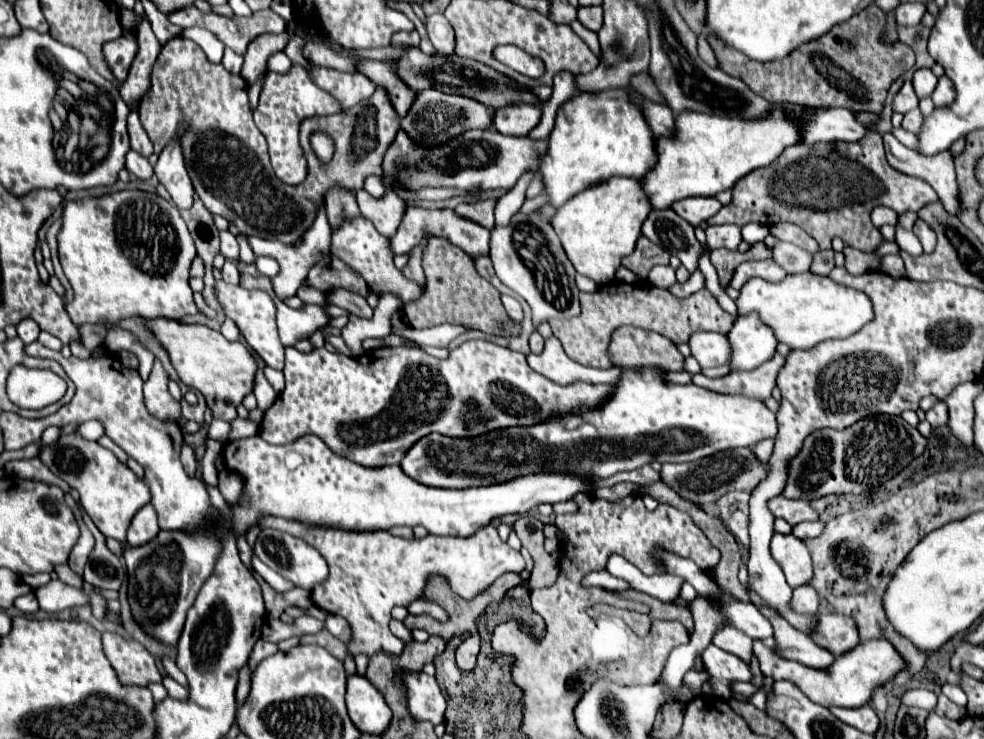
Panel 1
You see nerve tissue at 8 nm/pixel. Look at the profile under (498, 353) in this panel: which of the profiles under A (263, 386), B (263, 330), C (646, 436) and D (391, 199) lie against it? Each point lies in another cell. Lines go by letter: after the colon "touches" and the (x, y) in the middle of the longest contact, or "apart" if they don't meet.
A: touches (272, 404)
B: touches (284, 358)
C: touches (506, 426)
D: apart

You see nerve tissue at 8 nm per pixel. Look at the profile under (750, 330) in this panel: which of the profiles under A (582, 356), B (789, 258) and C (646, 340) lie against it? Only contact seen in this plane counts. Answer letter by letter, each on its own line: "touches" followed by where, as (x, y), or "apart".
A: touches (731, 327)
B: apart
C: apart

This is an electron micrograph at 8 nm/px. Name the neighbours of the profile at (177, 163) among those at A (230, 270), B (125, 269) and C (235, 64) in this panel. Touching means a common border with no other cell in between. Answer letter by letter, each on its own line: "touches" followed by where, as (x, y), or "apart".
A: apart
B: touches (172, 202)
C: apart

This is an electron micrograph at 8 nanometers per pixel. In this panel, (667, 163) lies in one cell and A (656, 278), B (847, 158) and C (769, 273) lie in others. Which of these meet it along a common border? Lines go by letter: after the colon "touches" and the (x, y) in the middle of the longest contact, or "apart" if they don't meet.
A: apart
B: touches (764, 166)
C: apart

